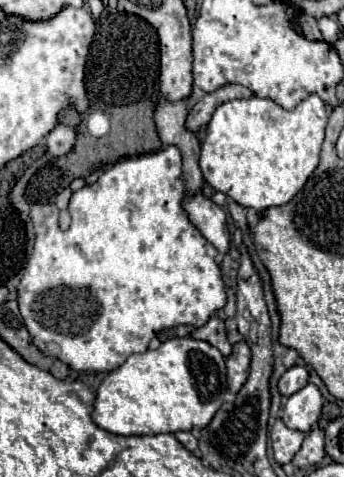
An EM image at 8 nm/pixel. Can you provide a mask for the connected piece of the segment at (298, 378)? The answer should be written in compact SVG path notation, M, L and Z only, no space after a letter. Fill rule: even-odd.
M292 366L290 370L284 372L284 376L278 382L280 394L282 396L292 396L294 392L298 392L300 388L304 388L308 384L308 370L304 366Z

